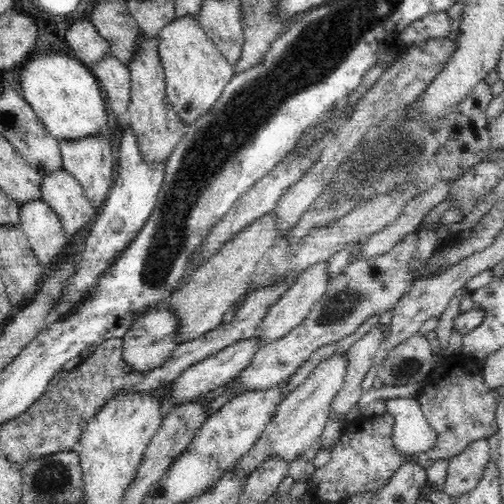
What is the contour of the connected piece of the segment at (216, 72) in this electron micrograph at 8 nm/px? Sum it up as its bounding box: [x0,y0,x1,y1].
[156,15,236,126]

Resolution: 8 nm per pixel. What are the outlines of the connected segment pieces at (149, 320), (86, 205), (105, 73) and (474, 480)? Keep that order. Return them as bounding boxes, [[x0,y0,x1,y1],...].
[[122,306,179,373],[41,169,98,238],[88,54,132,117],[443,439,490,498]]

